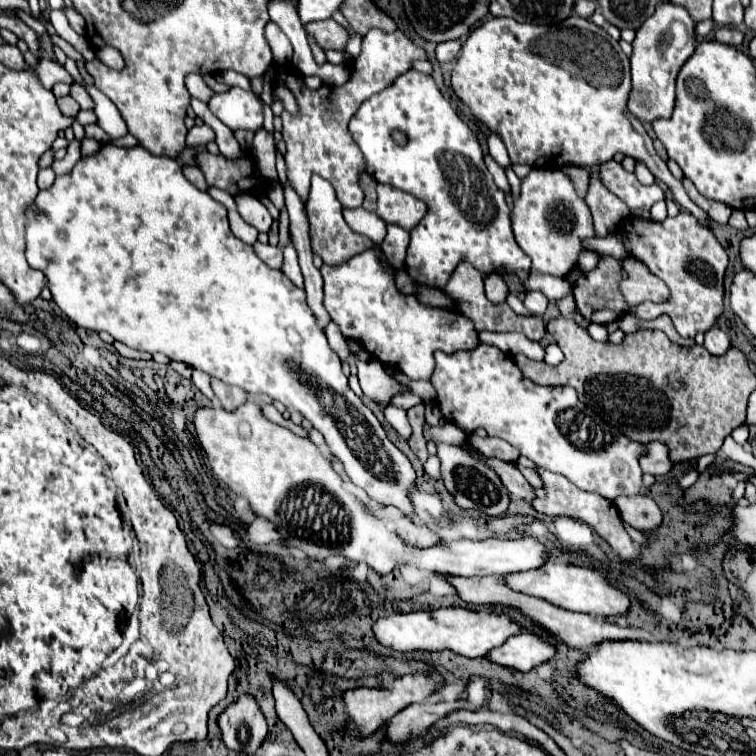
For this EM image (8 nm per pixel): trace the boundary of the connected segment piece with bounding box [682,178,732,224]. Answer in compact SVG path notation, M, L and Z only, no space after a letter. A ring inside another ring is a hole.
M682 178L682 184L684 184L684 190L688 192L688 196L692 198L692 202L694 202L696 206L700 206L712 220L716 220L716 222L720 222L720 224L726 224L726 222L728 222L730 212L732 212L732 208L730 208L728 204L722 204L722 202L704 198L688 178ZM728 208L730 208L730 210L728 210Z

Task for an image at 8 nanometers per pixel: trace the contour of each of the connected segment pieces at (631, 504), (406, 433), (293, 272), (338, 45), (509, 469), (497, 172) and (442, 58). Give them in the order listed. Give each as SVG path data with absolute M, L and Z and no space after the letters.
M620 496L614 506L620 518L638 530L656 530L662 524L662 512L650 496Z
M390 404L390 406L386 406L384 416L386 416L386 420L390 422L390 426L392 426L404 440L410 438L410 424L408 424L408 418L406 418L406 410L396 408L396 406Z
M288 244L284 248L284 264L282 264L282 272L298 286L302 288L302 274L300 274L300 266L298 266L298 256L292 244Z
M320 20L320 22L308 22L304 26L306 34L318 42L322 50L338 50L346 52L348 46L348 32L344 26L340 26L334 20Z
M480 458L482 462L486 462L490 468L496 470L496 474L500 474L504 486L508 488L510 494L518 494L520 498L524 498L526 502L532 502L536 498L534 488L528 484L528 480L522 476L522 472L518 468L514 468L508 462L500 462L500 460L490 460L490 458Z
M485 156L484 161L486 168L490 170L490 174L494 176L496 186L498 186L498 188L500 188L504 194L510 194L512 190L510 190L510 184L508 184L508 178L506 178L504 170L502 170L500 166L496 166L496 162L492 162L492 158L490 158L490 156Z
M452 40L452 42L440 42L436 46L436 58L438 62L454 62L456 56L460 54L460 40Z

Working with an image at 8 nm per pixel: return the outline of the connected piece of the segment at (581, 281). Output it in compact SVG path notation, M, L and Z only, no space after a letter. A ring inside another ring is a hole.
M604 256L596 270L586 272L576 280L576 306L588 322L608 324L628 312L628 306L618 290L620 280L620 266L612 256Z

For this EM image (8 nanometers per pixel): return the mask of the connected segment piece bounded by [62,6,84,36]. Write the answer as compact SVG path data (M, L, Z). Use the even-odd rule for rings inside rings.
M62 8L62 12L64 12L64 16L68 18L68 22L70 22L70 26L80 34L80 36L84 36L84 18L74 10L74 8Z

